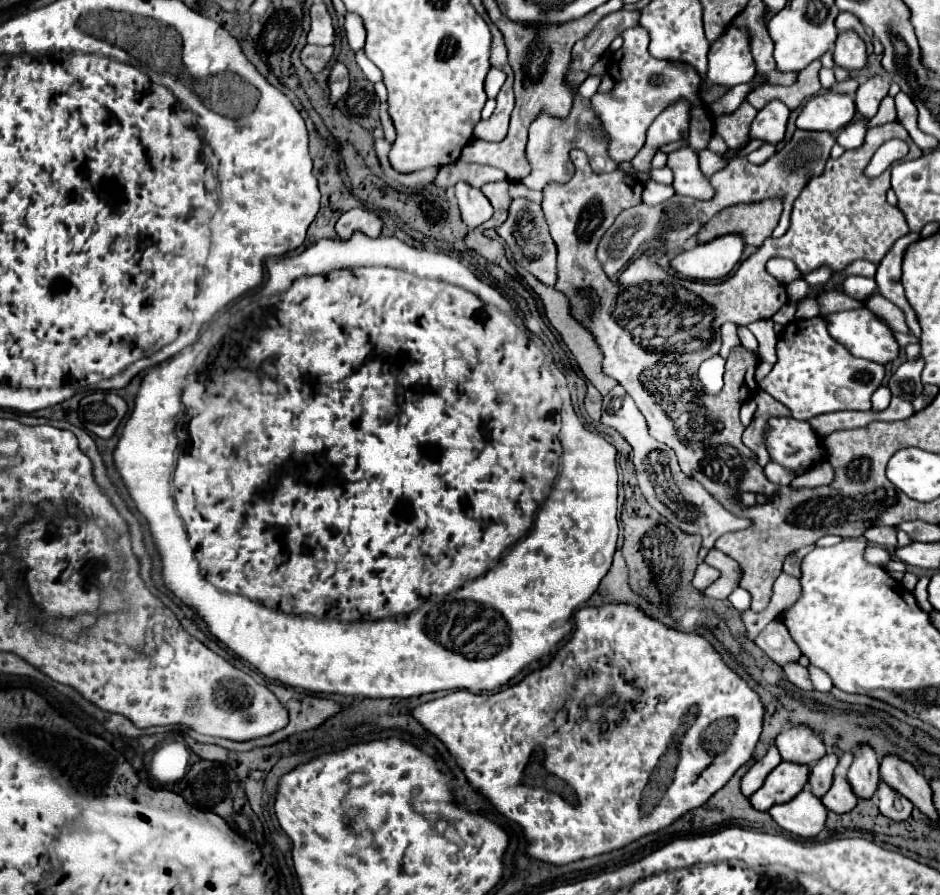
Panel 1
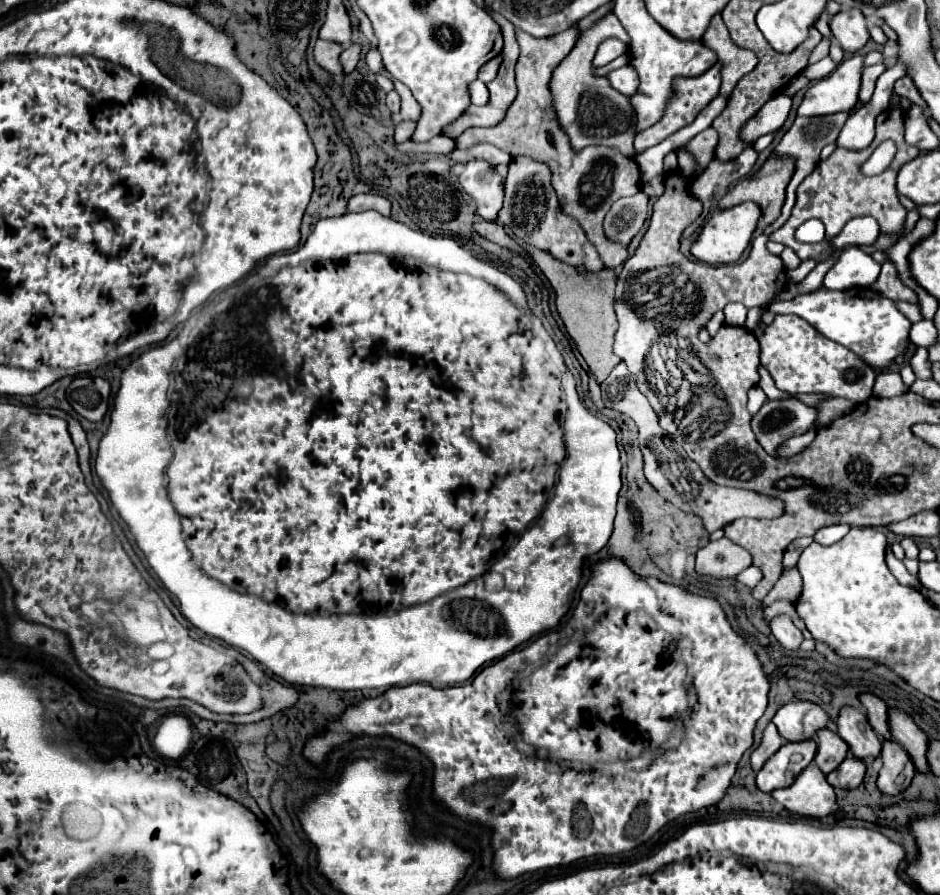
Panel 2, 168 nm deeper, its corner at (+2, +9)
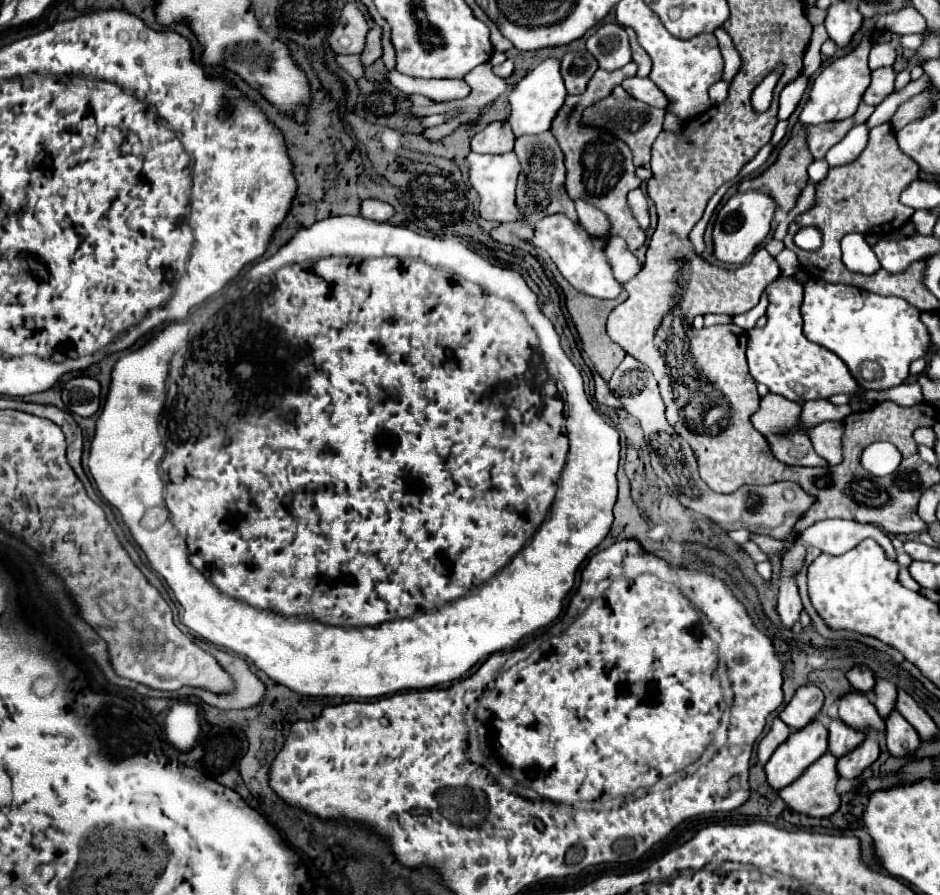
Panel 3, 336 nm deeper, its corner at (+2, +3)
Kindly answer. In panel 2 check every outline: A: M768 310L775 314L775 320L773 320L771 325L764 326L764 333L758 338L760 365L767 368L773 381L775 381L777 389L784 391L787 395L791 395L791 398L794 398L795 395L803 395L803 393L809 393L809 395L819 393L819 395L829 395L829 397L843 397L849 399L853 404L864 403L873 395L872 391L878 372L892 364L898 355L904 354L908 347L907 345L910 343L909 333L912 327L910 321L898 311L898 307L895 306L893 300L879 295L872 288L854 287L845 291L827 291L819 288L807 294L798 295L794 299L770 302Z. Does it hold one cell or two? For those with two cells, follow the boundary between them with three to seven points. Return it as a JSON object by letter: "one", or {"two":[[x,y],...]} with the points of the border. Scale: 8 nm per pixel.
{"A":{"two":[[775,316],[777,314],[791,313],[804,318],[820,334],[852,350],[878,371]]}}

